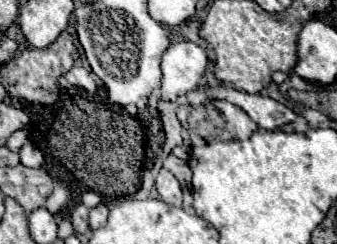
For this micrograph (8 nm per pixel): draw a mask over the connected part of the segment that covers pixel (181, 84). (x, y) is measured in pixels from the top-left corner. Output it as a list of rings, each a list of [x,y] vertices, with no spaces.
[[[190,41],[172,43],[162,55],[162,99],[176,101],[178,97],[198,91],[208,65],[206,51]]]

